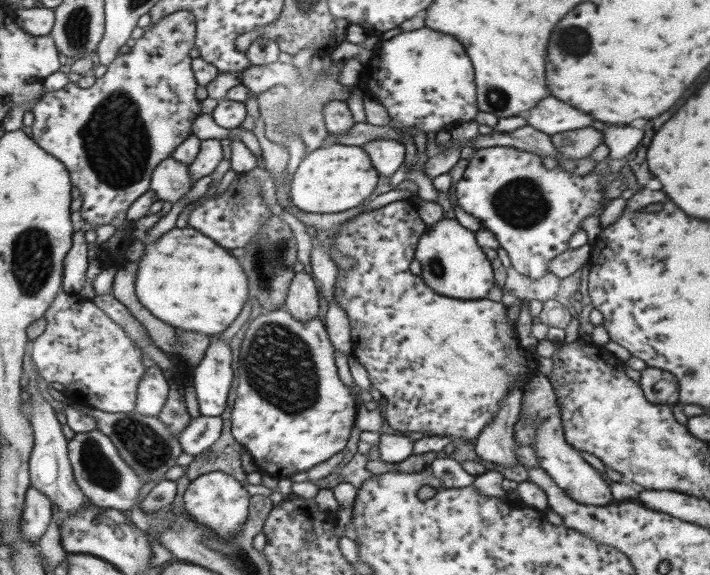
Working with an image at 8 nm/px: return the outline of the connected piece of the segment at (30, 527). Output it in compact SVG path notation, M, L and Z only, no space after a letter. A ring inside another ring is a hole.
M30 486L25 494L25 503L20 518L22 540L38 545L52 520L52 502L44 492Z

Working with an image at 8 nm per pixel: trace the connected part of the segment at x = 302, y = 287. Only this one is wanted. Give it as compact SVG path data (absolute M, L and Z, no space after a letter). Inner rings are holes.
M295 272L286 296L285 309L300 320L308 322L318 316L320 296L314 280L306 272Z

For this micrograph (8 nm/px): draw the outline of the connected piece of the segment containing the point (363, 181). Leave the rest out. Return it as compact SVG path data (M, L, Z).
M333 144L309 152L291 180L291 202L304 213L336 214L362 204L378 184L378 171L362 146Z

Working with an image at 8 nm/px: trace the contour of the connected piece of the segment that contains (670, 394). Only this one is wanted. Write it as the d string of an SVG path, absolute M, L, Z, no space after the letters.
M647 367L641 374L639 383L650 403L670 405L679 403L679 382L670 372Z

